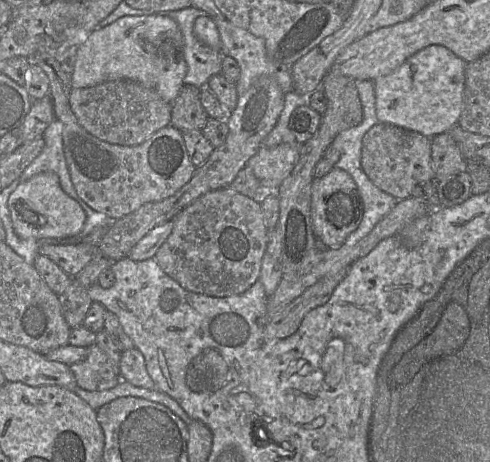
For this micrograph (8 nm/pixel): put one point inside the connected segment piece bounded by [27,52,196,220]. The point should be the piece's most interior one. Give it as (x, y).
(115, 180)

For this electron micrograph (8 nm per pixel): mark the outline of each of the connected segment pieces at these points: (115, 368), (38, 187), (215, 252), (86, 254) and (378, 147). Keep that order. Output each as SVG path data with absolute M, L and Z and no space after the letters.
M95 343L87 347L84 360L69 365L76 386L87 391L104 391L115 387L120 381L119 366Z
M51 171L36 174L24 182L20 181L8 198L8 208L14 231L24 239L64 239L77 236L86 221L86 214L80 204L63 191L58 175Z
M220 189L199 197L172 220L172 232L153 259L184 289L229 297L244 293L259 280L268 236L260 203L232 189Z
M42 243L39 254L50 258L65 273L74 277L93 259L96 249L97 247L87 243L75 245Z
M378 123L364 135L361 164L374 185L398 200L410 198L417 184L434 179L431 139L388 123Z

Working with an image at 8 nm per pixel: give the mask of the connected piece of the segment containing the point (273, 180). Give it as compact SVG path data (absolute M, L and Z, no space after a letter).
M281 144L276 147L261 146L252 156L248 166L255 178L267 191L276 191L295 167L300 154L299 144Z

